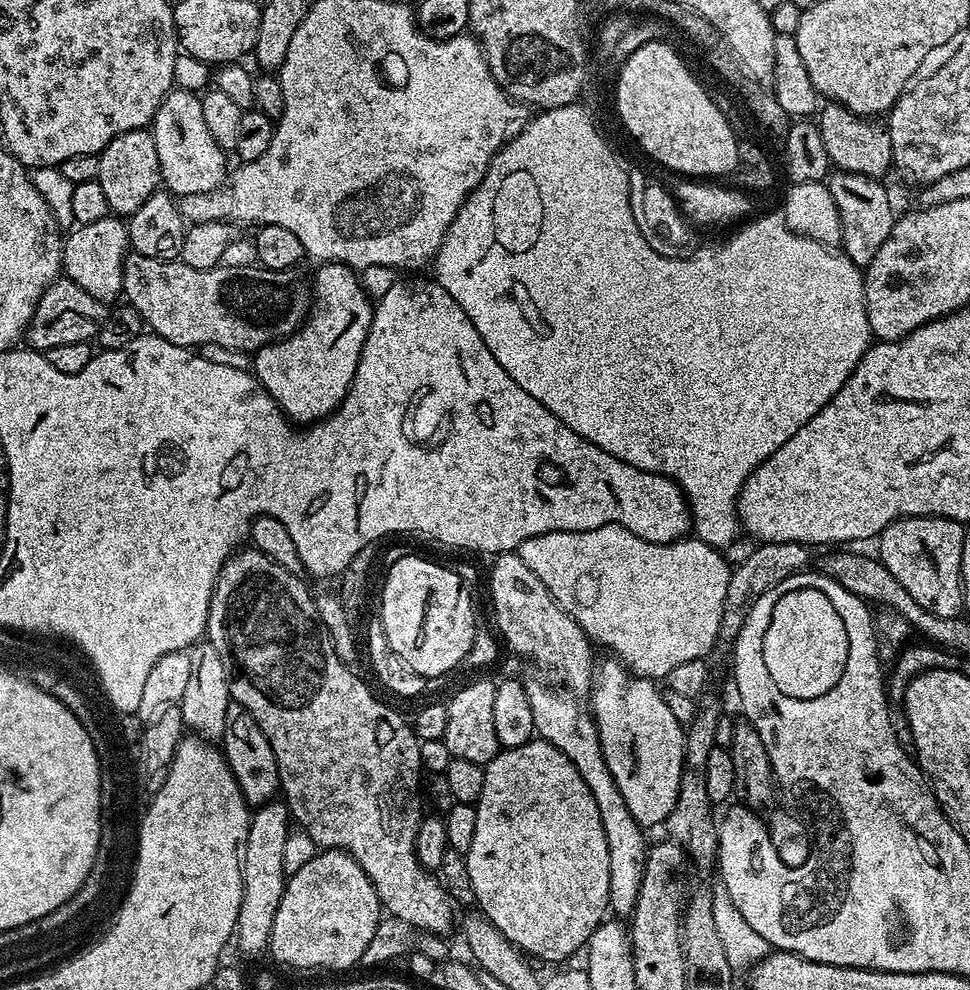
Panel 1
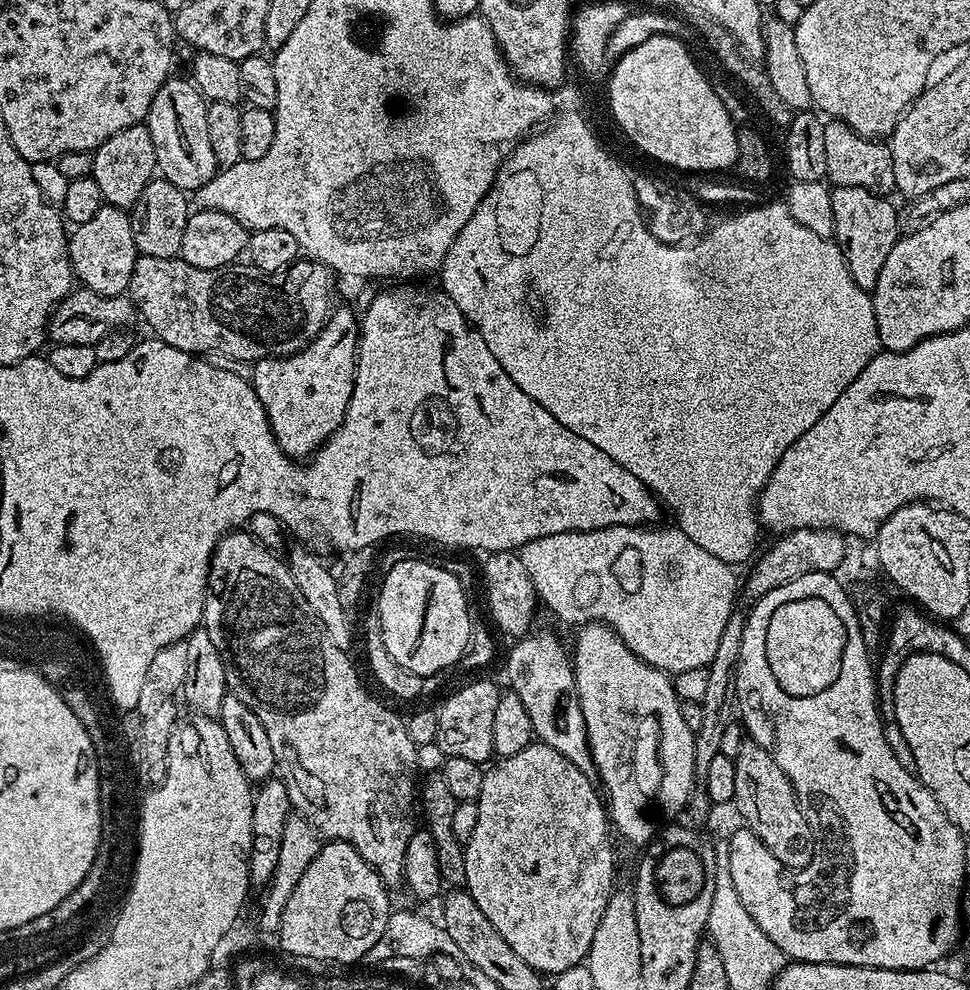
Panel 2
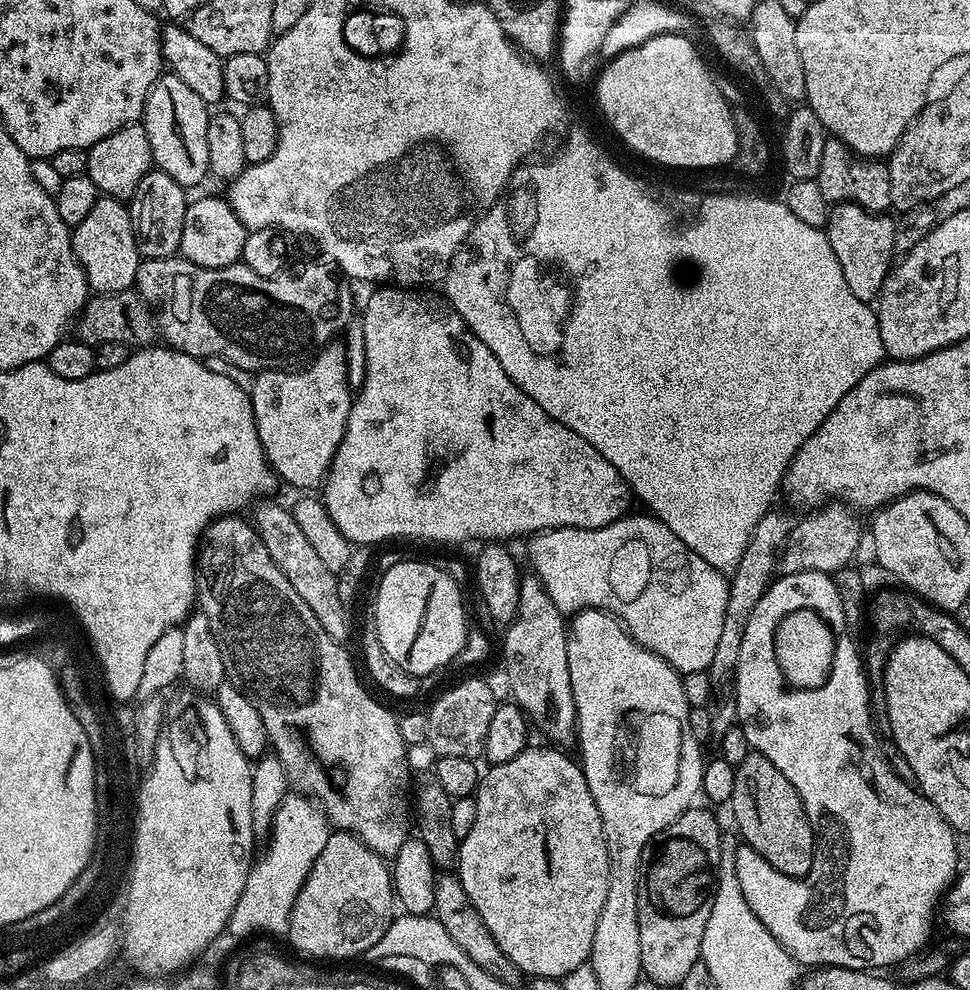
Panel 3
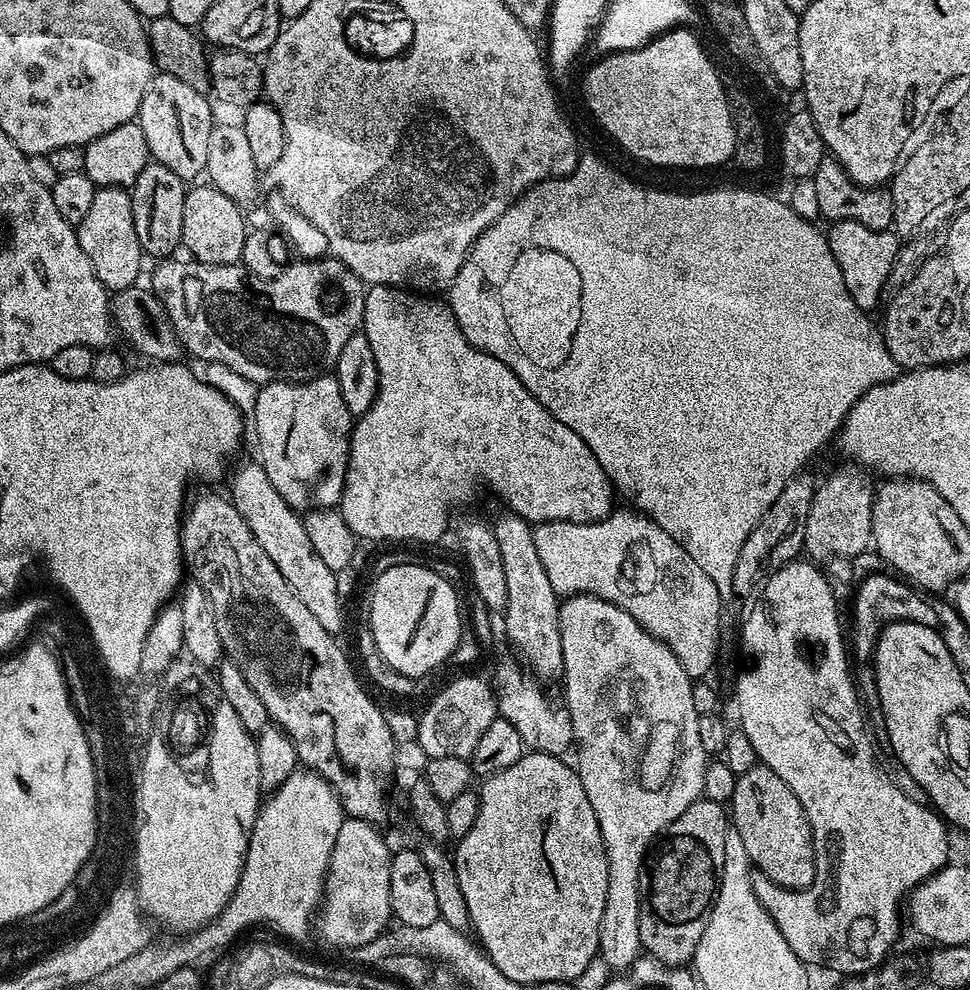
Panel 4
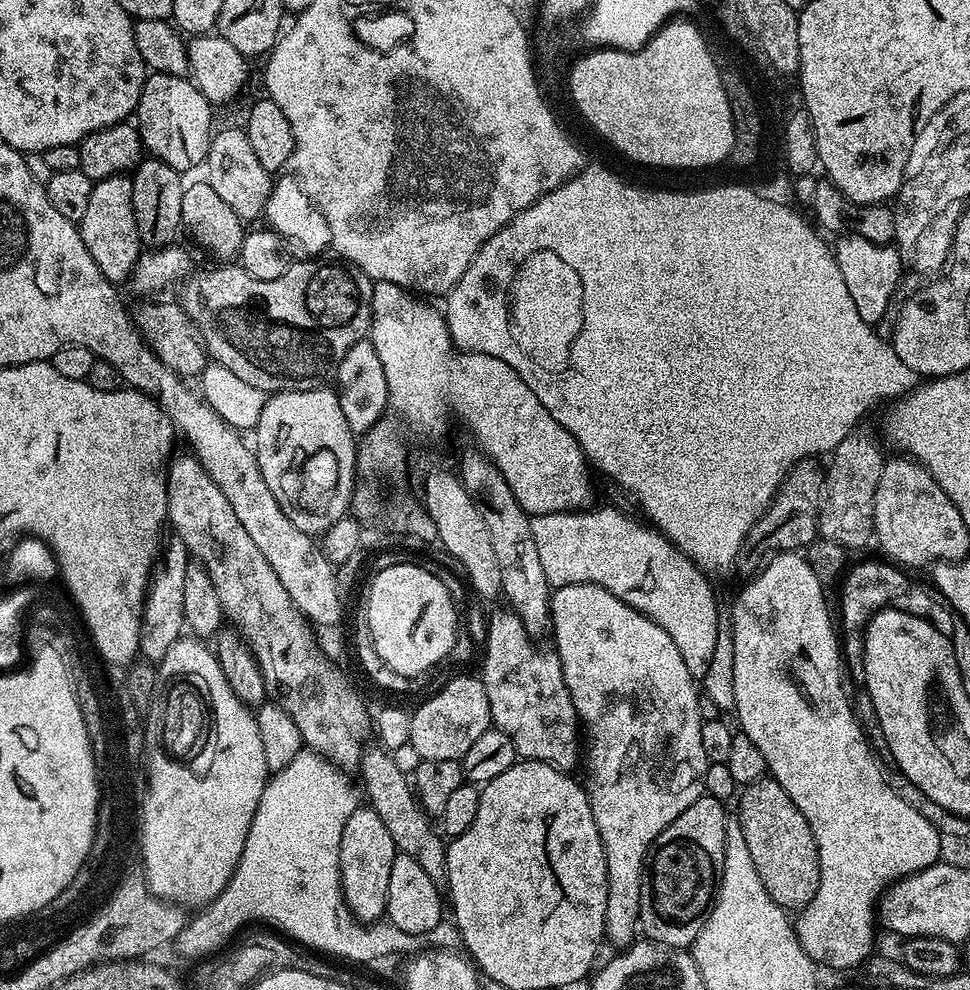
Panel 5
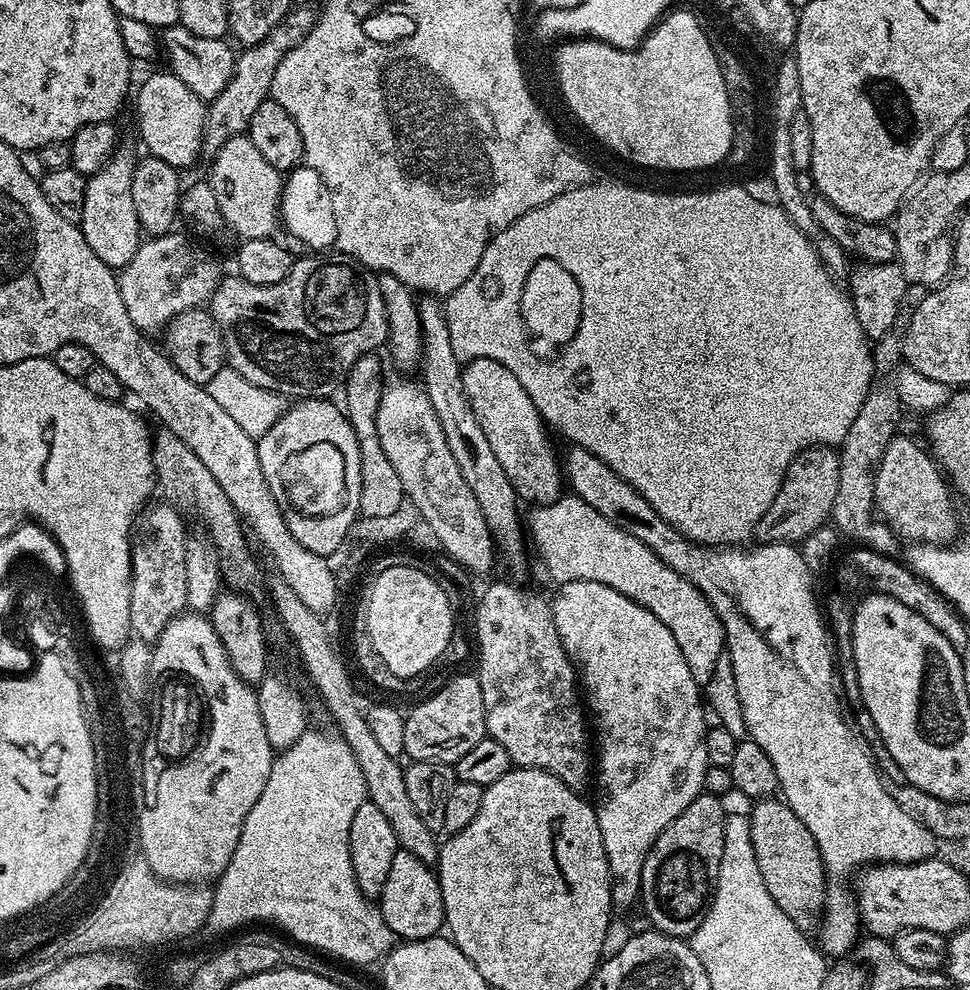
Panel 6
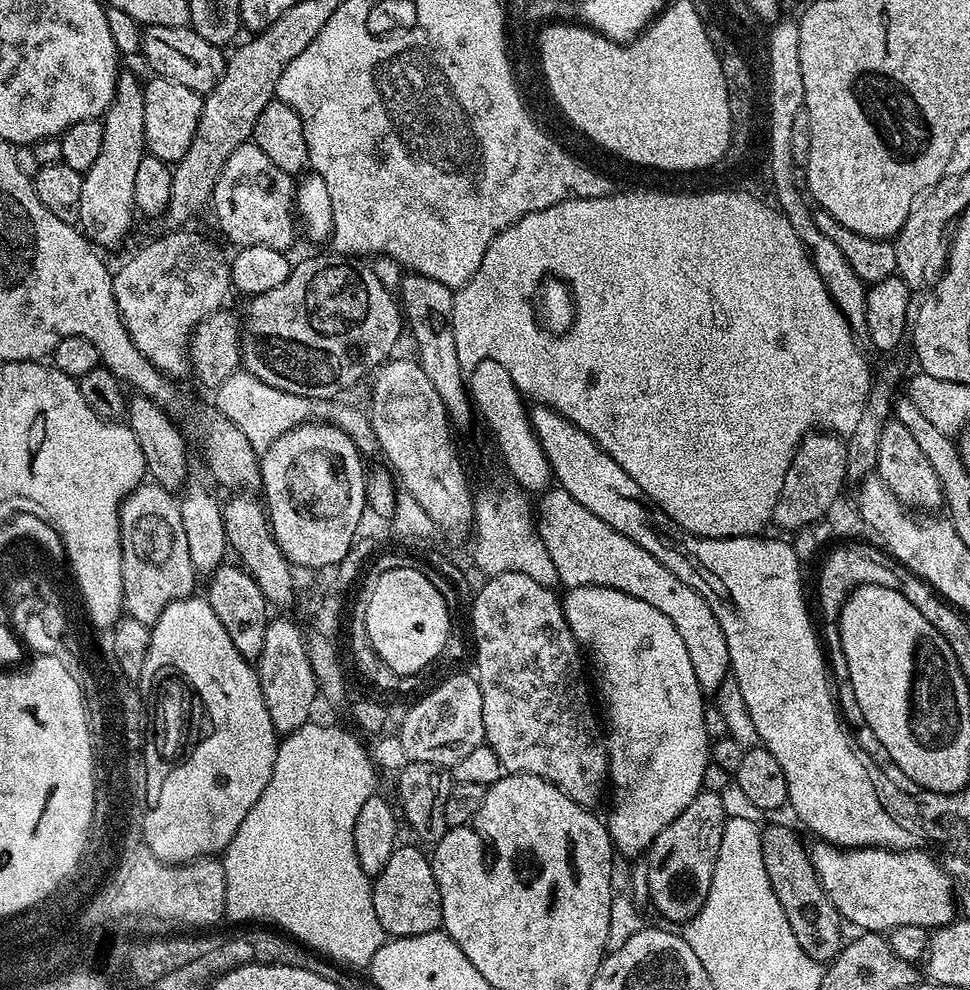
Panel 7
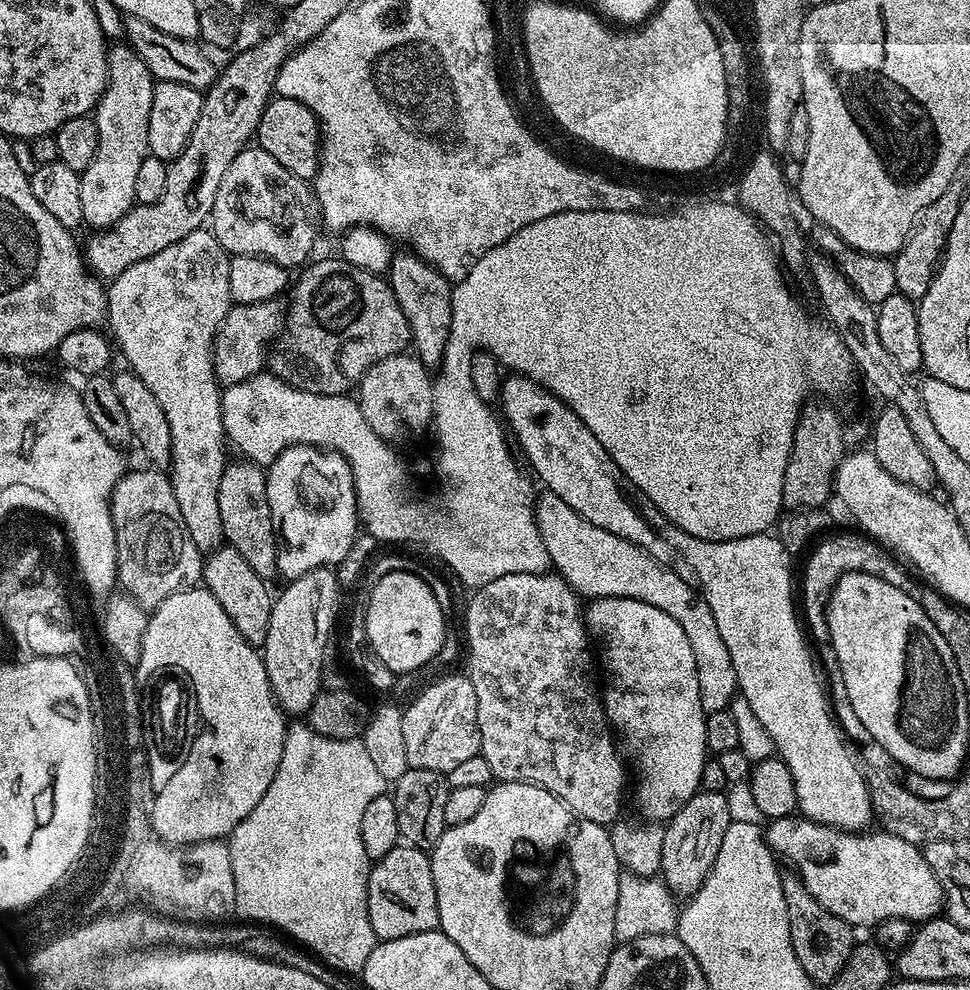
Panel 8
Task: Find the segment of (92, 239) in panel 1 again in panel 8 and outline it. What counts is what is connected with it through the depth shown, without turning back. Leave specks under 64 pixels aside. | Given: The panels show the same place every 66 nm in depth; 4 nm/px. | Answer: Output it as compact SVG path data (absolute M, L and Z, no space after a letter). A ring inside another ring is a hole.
M116 42L108 50L108 84L96 103L94 119L98 126L98 154L90 166L80 173L82 182L82 218L84 224L92 230L108 228L116 224L136 204L134 181L138 175L138 166L149 156L148 123L150 122L150 102L154 102L154 90L157 81L153 79L146 63L135 50L124 42Z

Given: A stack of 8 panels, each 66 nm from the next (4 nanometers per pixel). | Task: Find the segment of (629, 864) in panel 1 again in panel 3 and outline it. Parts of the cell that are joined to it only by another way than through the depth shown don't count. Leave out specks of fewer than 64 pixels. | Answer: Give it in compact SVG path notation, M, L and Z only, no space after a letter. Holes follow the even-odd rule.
M534 574L520 581L516 616L504 632L504 672L512 687L511 699L556 746L568 746L576 740L576 707L570 686L568 624L565 613L554 606L550 594Z

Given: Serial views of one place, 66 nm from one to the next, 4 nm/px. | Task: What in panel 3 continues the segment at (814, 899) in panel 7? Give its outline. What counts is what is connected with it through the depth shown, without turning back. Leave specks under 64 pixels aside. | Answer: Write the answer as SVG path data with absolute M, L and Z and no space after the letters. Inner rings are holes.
M749 751L748 756L735 765L735 770L730 809L736 819L739 839L762 854L762 858L786 878L805 876L812 868L814 837L798 790L794 790L790 778L761 752Z

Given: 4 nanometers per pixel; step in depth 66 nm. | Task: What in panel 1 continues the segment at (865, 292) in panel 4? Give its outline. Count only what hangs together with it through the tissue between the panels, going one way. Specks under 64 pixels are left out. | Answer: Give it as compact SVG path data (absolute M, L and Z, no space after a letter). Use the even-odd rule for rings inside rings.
M836 170L827 177L826 183L840 211L840 230L843 255L850 258L862 270L878 254L882 242L890 234L894 223L892 200L879 179L863 176L857 172Z

